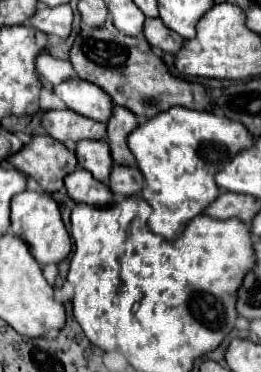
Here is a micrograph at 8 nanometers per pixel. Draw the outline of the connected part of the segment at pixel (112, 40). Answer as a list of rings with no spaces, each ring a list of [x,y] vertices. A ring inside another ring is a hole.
[[[111,18],[99,30],[91,32],[83,30],[75,38],[71,48],[71,64],[83,80],[91,80],[93,84],[107,90],[107,94],[113,98],[115,104],[131,110],[139,118],[155,118],[157,114],[179,104],[185,108],[213,110],[213,100],[203,84],[197,84],[197,106],[195,106],[195,84],[173,76],[167,64],[163,62],[163,58],[153,52],[153,48],[147,44],[143,36],[141,38],[123,36],[113,26]],[[163,76],[165,76],[165,96],[163,96]],[[179,88],[181,88],[181,100],[179,100]]]

